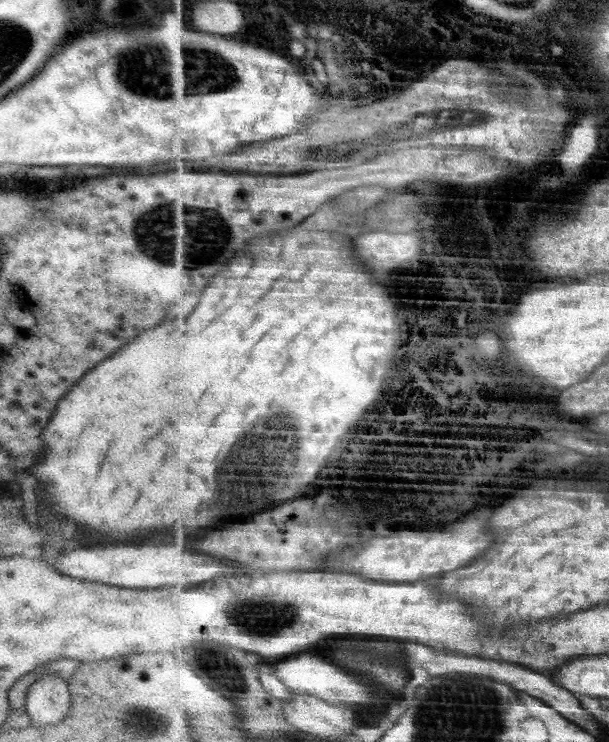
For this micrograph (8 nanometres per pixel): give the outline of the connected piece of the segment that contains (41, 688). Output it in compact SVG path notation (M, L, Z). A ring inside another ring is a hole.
M42 669L37 678L27 690L26 711L33 724L58 724L67 717L71 709L71 692L69 684L49 669Z

